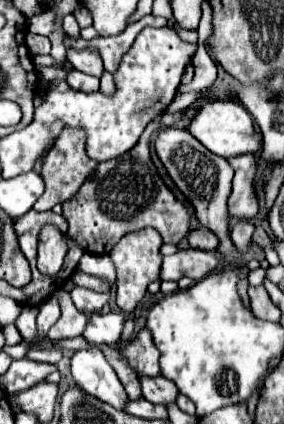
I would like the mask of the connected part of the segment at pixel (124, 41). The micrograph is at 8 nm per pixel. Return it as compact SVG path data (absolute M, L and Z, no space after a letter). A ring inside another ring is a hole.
M144 16L142 20L130 24L122 34L116 34L116 36L108 36L108 38L94 38L94 40L72 40L72 38L64 38L64 44L66 46L74 46L74 48L86 48L86 46L94 46L100 50L102 54L102 60L104 60L104 68L106 72L114 74L118 70L118 64L122 60L122 56L130 50L134 38L138 36L138 32L144 28L144 26L166 26L166 20L164 18L156 18L156 16Z

